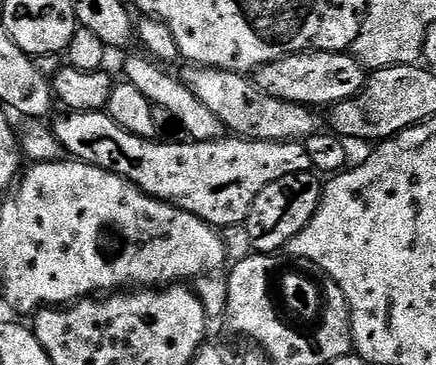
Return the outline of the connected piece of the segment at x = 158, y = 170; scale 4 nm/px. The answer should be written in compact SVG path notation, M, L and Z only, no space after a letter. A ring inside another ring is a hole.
M70 111L65 115L67 117L53 122L52 128L56 139L73 160L112 171L158 201L167 201L169 205L180 207L222 231L230 226L245 226L246 216L256 195L260 195L268 183L276 183L276 179L284 179L284 175L308 173L312 170L312 159L308 159L305 144L297 141L247 141L233 135L223 135L217 141L162 141L163 139L141 137L132 131L126 131L104 111L91 114Z

